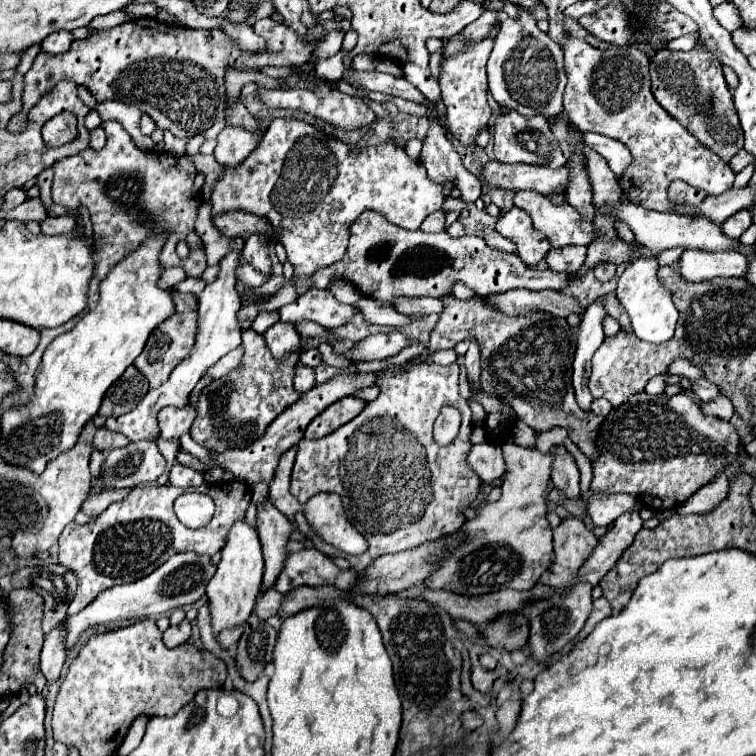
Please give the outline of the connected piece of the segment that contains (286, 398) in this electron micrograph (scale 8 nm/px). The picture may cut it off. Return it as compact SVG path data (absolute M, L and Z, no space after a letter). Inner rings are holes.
M253 329L243 331L243 349L243 365L205 387L199 395L199 405L195 407L197 417L191 427L191 439L207 449L215 449L217 453L251 445L267 431L277 415L299 399L291 381L295 359L275 361L263 341L263 335Z

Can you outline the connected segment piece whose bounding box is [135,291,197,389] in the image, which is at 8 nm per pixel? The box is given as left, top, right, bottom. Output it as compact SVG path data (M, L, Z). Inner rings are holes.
M175 293L175 317L171 317L171 321L163 321L163 325L155 327L155 333L151 333L151 341L147 341L143 353L135 359L135 367L147 377L150 389L159 387L163 381L167 381L167 377L171 375L171 371L175 369L175 365L179 361L183 361L189 351L195 345L195 335L197 335L197 297L193 293Z

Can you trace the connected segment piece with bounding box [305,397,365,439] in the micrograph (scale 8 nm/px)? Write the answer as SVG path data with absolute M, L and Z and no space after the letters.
M343 397L343 399L335 401L309 423L309 427L305 431L305 439L321 439L321 437L333 433L335 429L339 429L341 425L351 421L355 415L359 415L363 407L365 407L365 401L361 401L357 397Z

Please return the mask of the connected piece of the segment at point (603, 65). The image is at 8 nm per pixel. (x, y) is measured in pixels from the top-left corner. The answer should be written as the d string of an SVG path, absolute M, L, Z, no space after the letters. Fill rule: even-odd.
M573 35L563 39L561 49L567 73L563 109L581 133L601 133L631 149L635 161L631 169L627 169L627 175L619 177L619 185L625 193L631 193L633 203L651 211L673 213L675 203L667 197L673 181L685 181L691 187L703 189L707 195L721 195L733 187L735 171L711 149L695 141L695 137L655 101L645 51L633 47L609 47L601 51Z

